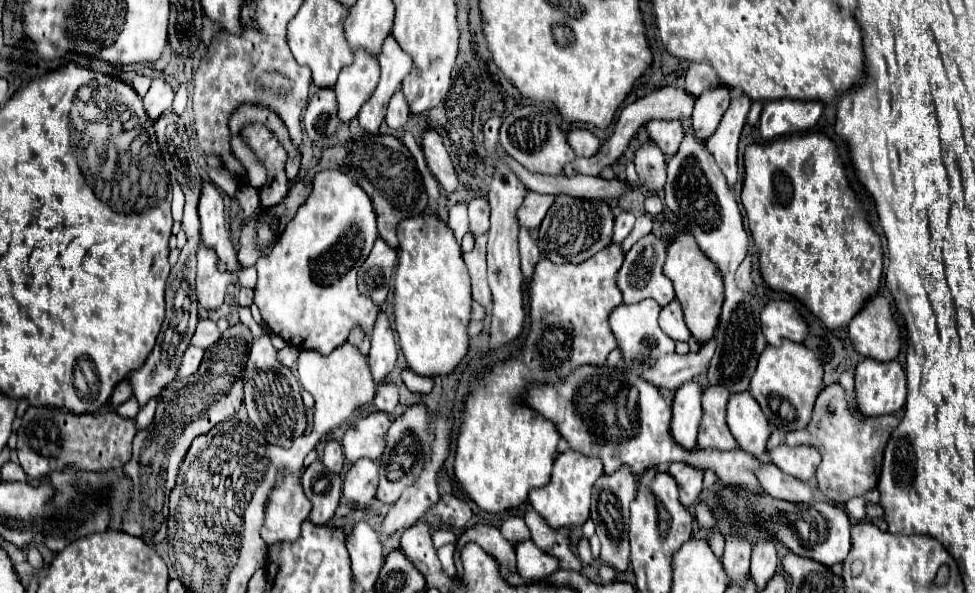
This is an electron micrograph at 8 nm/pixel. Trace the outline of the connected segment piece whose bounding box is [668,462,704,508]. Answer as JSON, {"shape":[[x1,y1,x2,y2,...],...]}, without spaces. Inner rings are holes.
{"shape":[[670,464,668,466,668,474,676,480,678,488,680,488,680,500,686,508,692,508,692,504,696,502,700,490,702,490,702,476,704,472,700,472,698,468,692,468,690,464]]}

